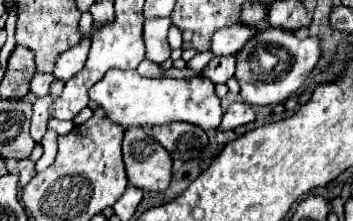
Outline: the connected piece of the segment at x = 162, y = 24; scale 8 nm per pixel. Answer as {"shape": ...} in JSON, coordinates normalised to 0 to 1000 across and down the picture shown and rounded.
{"shape":[[[439,77],[439,86],[411,95],[405,176],[416,213],[416,267],[445,294],[456,294],[484,249],[484,213],[473,195],[479,122],[484,122],[479,77]]]}

